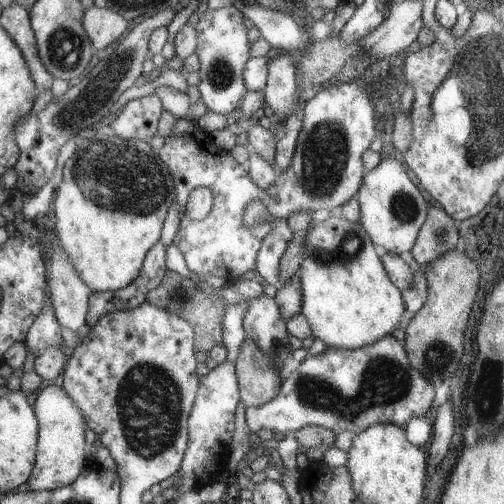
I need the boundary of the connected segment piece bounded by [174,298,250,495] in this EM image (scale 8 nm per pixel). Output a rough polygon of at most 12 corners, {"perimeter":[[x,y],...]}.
{"perimeter":[[227,303],[226,360],[204,376],[189,414],[179,495],[228,470],[241,402],[235,364],[250,304]]}

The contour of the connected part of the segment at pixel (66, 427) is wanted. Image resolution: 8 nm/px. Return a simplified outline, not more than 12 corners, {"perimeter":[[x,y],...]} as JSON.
{"perimeter":[[61,382],[35,407],[41,430],[29,481],[71,485],[91,453],[87,416]]}

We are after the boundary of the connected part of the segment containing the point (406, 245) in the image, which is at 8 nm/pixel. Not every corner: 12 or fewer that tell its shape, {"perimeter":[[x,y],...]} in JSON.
{"perimeter":[[394,154],[368,172],[359,223],[408,257],[430,209]]}

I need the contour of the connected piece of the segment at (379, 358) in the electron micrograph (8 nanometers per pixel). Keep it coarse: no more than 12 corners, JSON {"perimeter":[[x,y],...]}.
{"perimeter":[[393,335],[307,356],[251,432],[358,434],[424,417],[432,382]]}

